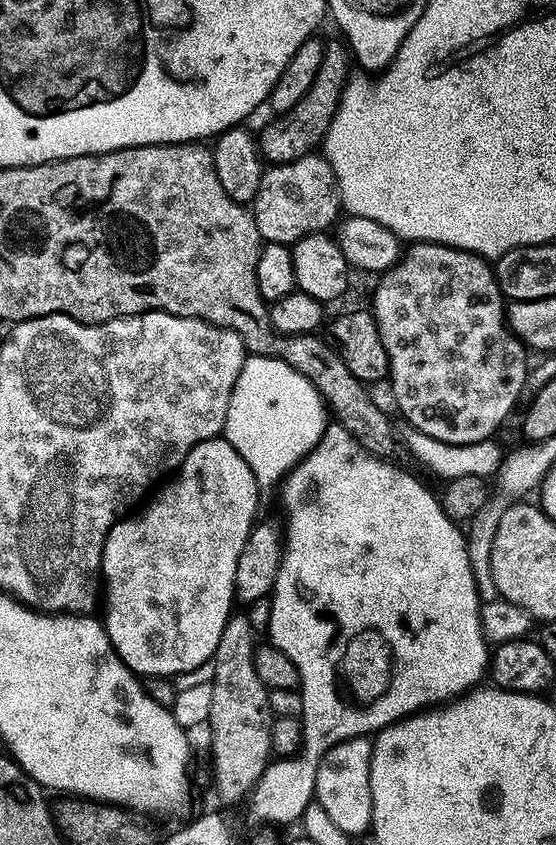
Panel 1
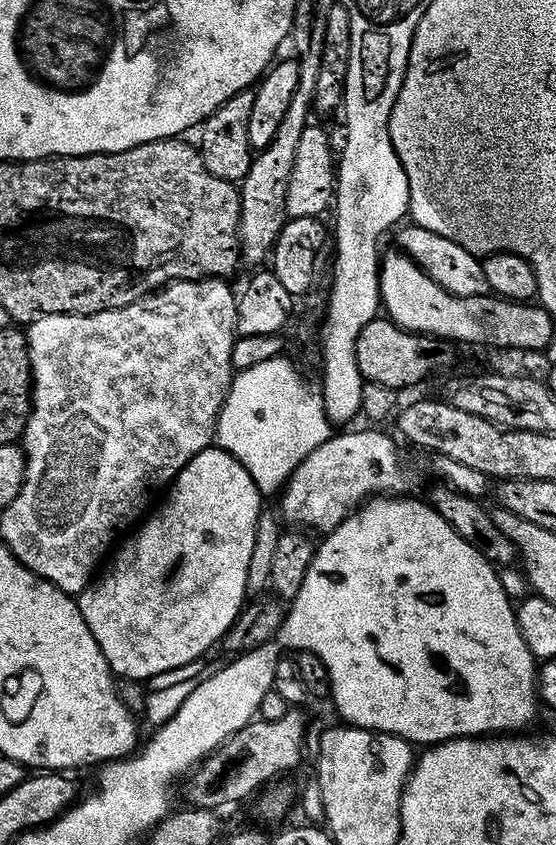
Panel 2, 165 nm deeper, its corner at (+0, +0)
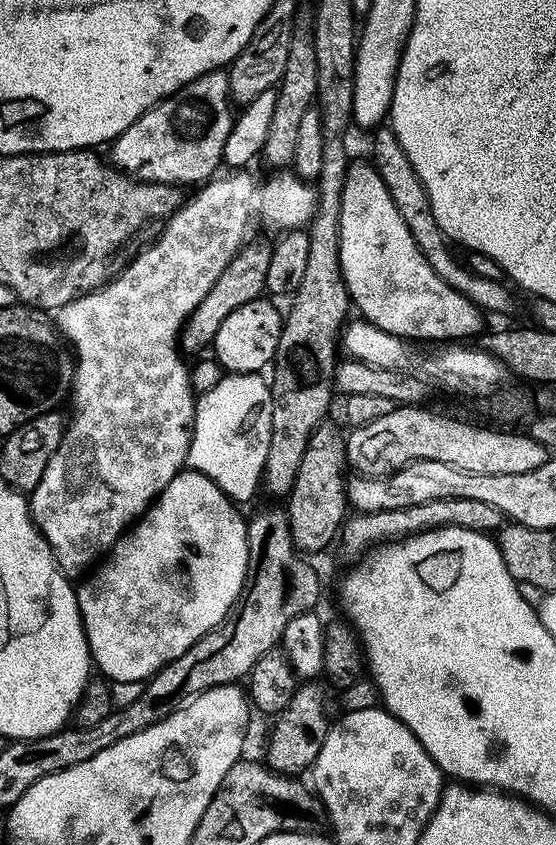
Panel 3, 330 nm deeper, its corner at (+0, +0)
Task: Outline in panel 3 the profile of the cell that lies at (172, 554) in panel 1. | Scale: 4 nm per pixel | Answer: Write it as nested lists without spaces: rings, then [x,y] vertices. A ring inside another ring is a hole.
[[[181,470],[169,482],[166,490],[162,490],[160,495],[153,500],[148,511],[128,531],[117,538],[112,549],[103,557],[102,562],[95,565],[94,571],[87,577],[89,580],[76,588],[76,601],[80,607],[80,617],[88,639],[88,651],[93,665],[97,669],[100,667],[105,672],[101,673],[109,681],[147,681],[155,676],[157,670],[166,667],[172,660],[177,660],[182,654],[186,654],[186,650],[190,650],[190,646],[194,646],[194,642],[198,642],[211,628],[218,627],[228,617],[229,610],[240,597],[248,569],[248,525],[245,517],[240,517],[239,510],[241,509],[206,474],[193,470]]]

